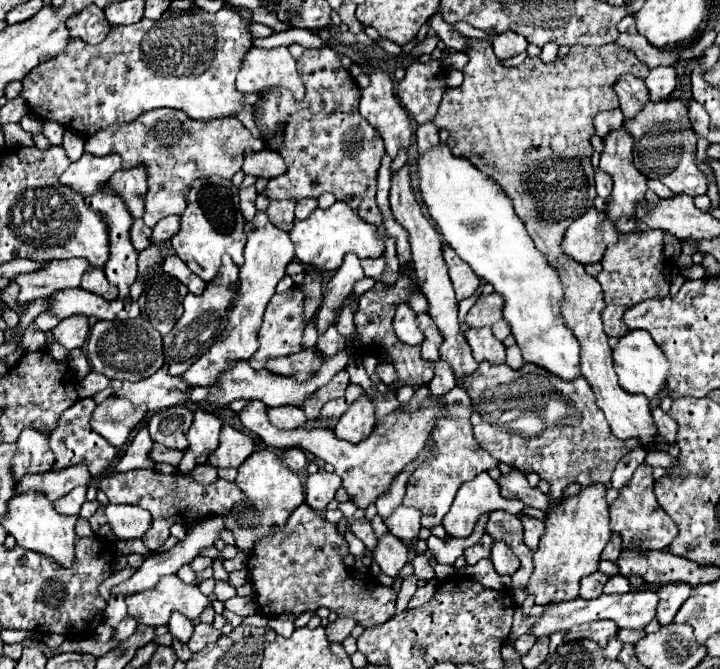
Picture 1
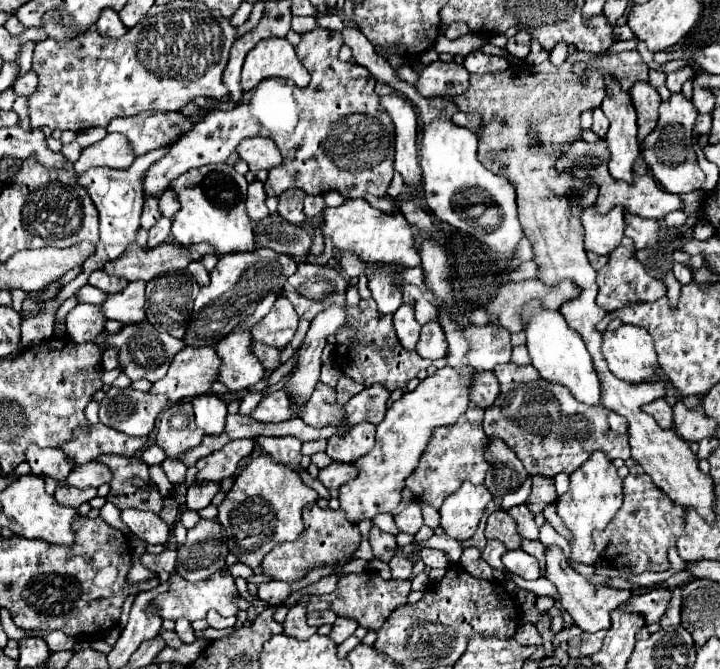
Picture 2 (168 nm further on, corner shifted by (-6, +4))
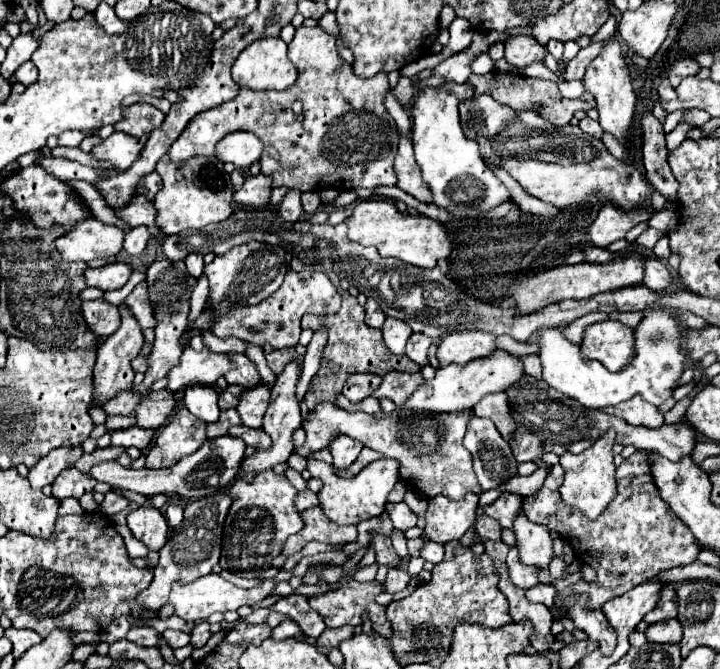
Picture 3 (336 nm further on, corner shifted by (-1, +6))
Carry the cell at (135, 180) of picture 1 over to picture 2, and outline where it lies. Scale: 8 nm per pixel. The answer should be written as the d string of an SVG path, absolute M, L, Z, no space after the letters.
M314 28L304 32L300 44L296 46L296 56L312 76L310 84L306 88L298 88L293 82L269 78L260 82L254 90L244 92L240 104L232 110L208 112L198 124L192 126L190 132L186 132L174 146L170 146L162 160L150 166L144 180L146 196L164 194L168 182L190 168L226 162L226 158L236 150L238 142L248 136L268 136L282 152L282 164L268 172L268 180L264 184L268 196L280 196L288 188L302 188L306 194L338 190L344 198L362 198L368 192L384 196L394 176L394 124L390 122L386 110L382 110L380 96L374 92L376 78L364 66L338 60L342 44L342 34L336 30Z

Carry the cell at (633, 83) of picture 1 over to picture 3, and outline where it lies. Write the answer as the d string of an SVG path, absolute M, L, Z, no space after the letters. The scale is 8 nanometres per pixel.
M643 112L641 116L641 134L643 134L643 164L649 184L665 196L665 200L675 200L677 180L667 164L667 146L663 124L653 116L653 112Z

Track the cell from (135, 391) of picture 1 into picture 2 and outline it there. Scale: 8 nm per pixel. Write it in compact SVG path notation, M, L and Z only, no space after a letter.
M186 346L172 360L172 364L168 368L168 374L162 380L158 380L152 386L150 392L152 394L166 394L170 402L180 402L184 398L194 398L194 396L200 396L200 394L208 394L212 382L218 380L218 370L220 370L220 358L214 352L214 348Z

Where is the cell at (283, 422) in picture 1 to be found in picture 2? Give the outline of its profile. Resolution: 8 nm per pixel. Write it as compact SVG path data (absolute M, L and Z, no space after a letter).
M276 390L260 400L256 410L252 412L252 418L258 422L284 422L292 418L290 398L284 390Z

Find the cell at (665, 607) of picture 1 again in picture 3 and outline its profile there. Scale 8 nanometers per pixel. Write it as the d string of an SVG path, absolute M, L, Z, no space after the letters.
M677 618L655 622L655 624L649 626L645 636L647 636L649 642L659 642L659 644L681 642L681 624L679 624Z

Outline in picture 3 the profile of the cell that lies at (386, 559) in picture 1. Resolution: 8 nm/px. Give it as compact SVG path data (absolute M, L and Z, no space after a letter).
M389 568L387 580L385 580L387 592L391 592L391 594L401 592L401 590L405 590L407 584L409 584L409 574L405 568Z

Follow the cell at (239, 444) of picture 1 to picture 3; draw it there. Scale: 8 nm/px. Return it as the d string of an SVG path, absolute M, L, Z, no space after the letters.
M221 436L217 440L207 440L197 452L181 458L175 466L163 468L163 470L131 470L123 468L119 462L103 462L97 464L89 470L89 476L93 476L97 482L107 482L111 488L121 488L121 490L131 490L139 492L145 496L155 496L155 494L179 494L185 498L205 498L221 492L223 486L229 486L231 480L237 476L239 466L243 462L243 452L245 452L245 442L241 438L233 436Z

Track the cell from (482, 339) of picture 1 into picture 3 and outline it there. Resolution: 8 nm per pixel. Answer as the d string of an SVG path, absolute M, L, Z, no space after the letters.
M485 330L453 332L443 338L437 350L439 364L447 366L451 362L471 362L477 358L487 358L497 350L495 340L497 336Z

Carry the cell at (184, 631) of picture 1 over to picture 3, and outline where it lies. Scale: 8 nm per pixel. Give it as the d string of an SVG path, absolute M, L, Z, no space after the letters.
M165 630L165 632L163 632L163 638L167 640L167 644L169 644L171 648L187 646L189 640L191 640L191 636L185 634L185 632L181 632L181 630Z

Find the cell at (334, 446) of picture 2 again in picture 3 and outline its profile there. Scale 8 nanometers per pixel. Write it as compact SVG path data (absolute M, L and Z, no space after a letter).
M339 436L337 440L333 440L333 444L329 444L329 452L333 454L333 464L337 468L347 468L349 464L353 464L361 450L363 444L349 436Z

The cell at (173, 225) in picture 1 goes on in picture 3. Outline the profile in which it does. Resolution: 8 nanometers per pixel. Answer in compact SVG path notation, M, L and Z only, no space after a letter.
M135 226L127 236L125 236L125 242L123 242L123 248L131 254L131 256L139 256L147 242L149 242L151 234L149 234L149 228L147 226Z

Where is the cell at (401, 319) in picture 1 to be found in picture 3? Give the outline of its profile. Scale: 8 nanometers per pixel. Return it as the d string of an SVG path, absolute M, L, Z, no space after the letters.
M387 318L381 326L383 330L383 342L385 346L393 352L393 354L403 354L405 352L405 344L409 340L409 336L413 334L411 326L399 318Z

